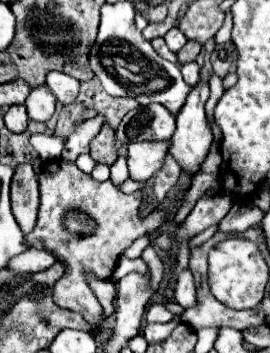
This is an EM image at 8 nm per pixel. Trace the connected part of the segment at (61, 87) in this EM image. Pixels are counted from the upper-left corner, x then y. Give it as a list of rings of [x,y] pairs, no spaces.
[[[48,72],[46,86],[52,90],[52,94],[62,104],[70,104],[78,96],[80,82],[76,82],[72,76],[66,76],[66,74],[60,74],[60,72]]]

